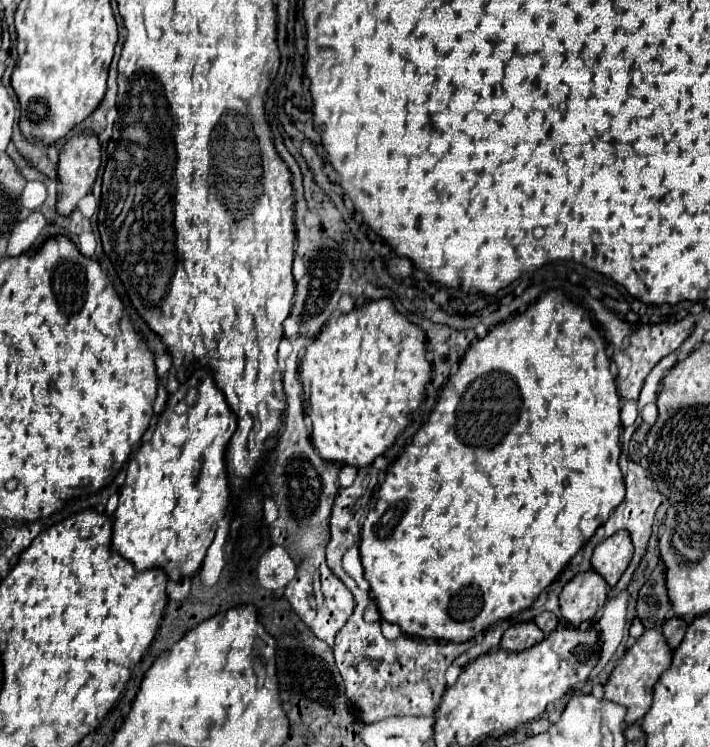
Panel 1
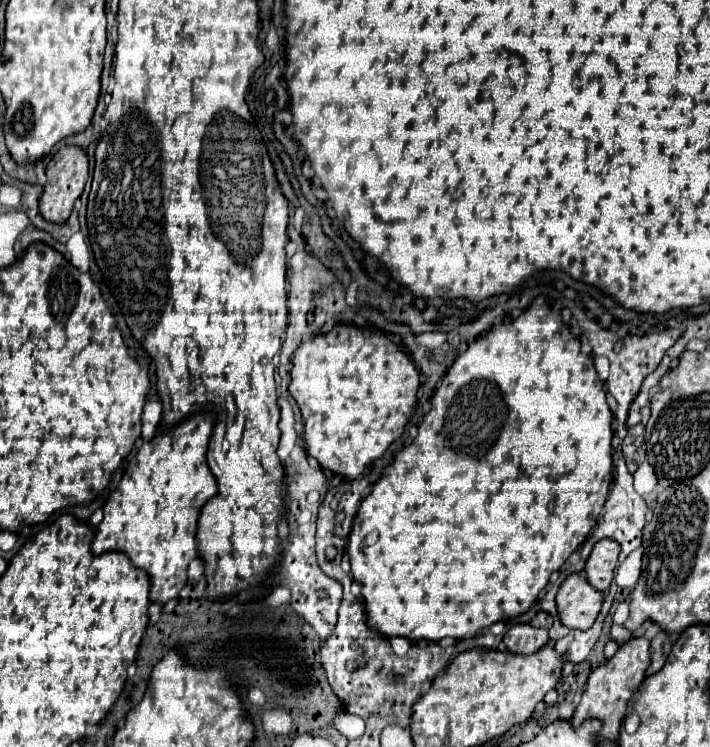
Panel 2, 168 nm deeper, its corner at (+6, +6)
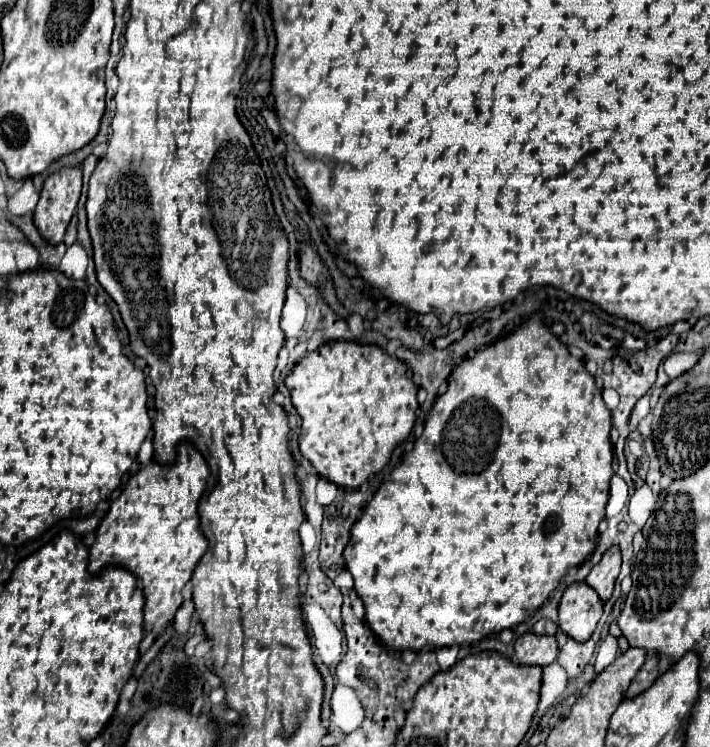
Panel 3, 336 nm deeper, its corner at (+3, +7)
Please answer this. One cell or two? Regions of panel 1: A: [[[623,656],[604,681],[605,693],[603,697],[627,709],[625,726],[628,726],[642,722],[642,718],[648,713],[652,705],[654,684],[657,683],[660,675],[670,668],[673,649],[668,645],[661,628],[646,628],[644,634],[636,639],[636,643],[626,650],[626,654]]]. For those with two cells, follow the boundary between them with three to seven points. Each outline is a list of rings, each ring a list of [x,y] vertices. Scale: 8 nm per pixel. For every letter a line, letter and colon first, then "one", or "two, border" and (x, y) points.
A: one

